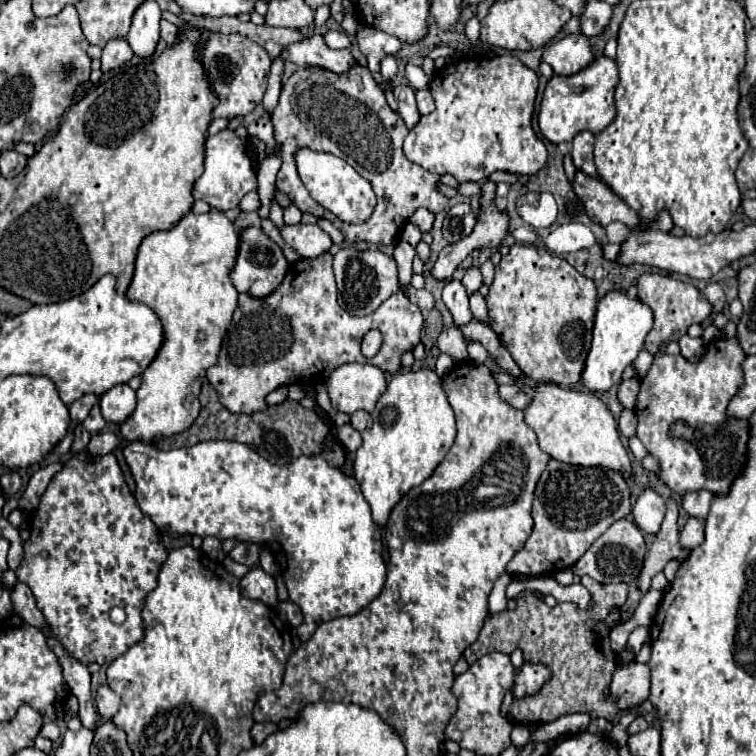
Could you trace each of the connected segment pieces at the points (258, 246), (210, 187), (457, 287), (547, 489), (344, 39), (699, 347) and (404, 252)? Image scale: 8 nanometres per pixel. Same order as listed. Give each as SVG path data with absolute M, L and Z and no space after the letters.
M249 227L249 229L245 229L241 233L237 263L235 263L235 269L231 271L233 285L235 285L235 289L239 293L247 293L247 295L251 295L255 299L269 297L283 283L287 269L289 269L289 263L285 261L281 249L261 229Z
M231 129L209 135L205 141L205 171L193 185L193 197L207 201L213 209L229 211L235 209L249 191L257 191L257 177L253 159L247 153L247 141L237 137Z
M447 281L445 289L443 289L443 301L447 305L447 309L453 315L453 323L459 329L461 325L467 325L473 315L469 309L469 297L465 293L465 287L461 285L461 281Z
M551 459L535 487L531 513L535 521L533 533L523 549L509 561L507 573L513 577L537 577L571 567L597 537L601 537L615 521L627 517L629 511L629 487L621 475L601 467L587 469Z
M327 31L325 43L329 49L349 49L349 37L343 31Z
M683 335L679 339L679 347L681 347L681 355L691 363L697 363L705 353L705 341L701 337L693 339L689 335Z
M397 243L395 253L393 253L397 265L399 265L399 281L401 281L401 291L405 297L409 297L409 283L411 283L411 263L415 257L415 249L409 243Z

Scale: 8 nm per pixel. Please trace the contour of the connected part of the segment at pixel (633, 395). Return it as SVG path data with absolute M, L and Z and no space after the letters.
M629 379L629 381L623 381L623 383L619 385L617 397L619 397L619 403L621 403L625 409L635 409L637 395L639 395L639 379Z

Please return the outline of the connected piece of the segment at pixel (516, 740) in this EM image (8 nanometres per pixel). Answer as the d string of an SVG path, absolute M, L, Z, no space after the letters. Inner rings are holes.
M515 725L511 731L511 741L513 741L513 745L523 747L529 741L529 727L527 725Z

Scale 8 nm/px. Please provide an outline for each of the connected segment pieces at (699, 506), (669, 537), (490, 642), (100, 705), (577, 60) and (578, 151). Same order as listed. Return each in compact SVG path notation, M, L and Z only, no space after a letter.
M695 491L695 493L689 493L683 497L683 509L687 511L689 517L695 517L695 519L705 519L705 515L709 513L709 507L711 507L711 499L713 495L709 491Z
M667 501L667 515L665 521L659 529L659 533L655 535L655 541L649 547L649 557L645 561L645 567L639 575L639 589L647 591L651 577L659 571L663 571L663 567L667 565L667 561L671 559L687 559L689 557L689 549L683 549L679 543L679 531L677 531L677 505L675 501Z
M583 577L583 585L593 595L593 603L587 609L581 609L577 603L557 603L555 607L547 607L543 597L535 593L523 595L517 599L517 609L505 609L489 615L477 641L465 649L463 657L467 665L489 651L511 655L515 649L521 649L527 663L545 665L551 669L551 679L543 685L543 689L513 701L509 709L509 719L513 723L551 723L569 713L587 713L591 719L603 717L607 721L615 721L615 717L621 713L609 691L617 669L617 655L611 651L607 651L607 657L603 655L597 629L603 629L603 621L611 609L619 609L625 603L627 585L601 585L591 577Z
M99 685L97 689L97 697L95 697L95 705L99 709L99 715L103 721L109 721L121 705L121 697L109 687L109 685Z
M581 33L567 35L547 45L541 61L549 63L555 75L573 75L593 61L589 39Z
M581 131L573 139L573 153L571 155L573 155L573 163L579 171L599 179L597 167L593 161L593 135L591 135L591 131Z

